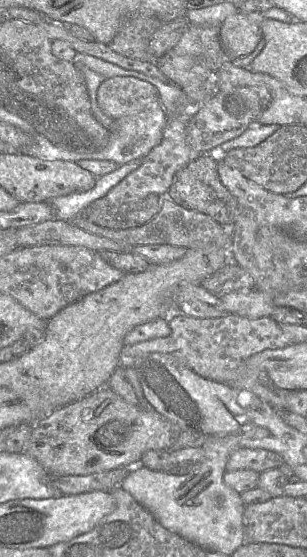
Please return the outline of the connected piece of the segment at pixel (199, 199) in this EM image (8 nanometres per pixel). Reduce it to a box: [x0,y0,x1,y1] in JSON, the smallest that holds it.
[167,154,238,227]

